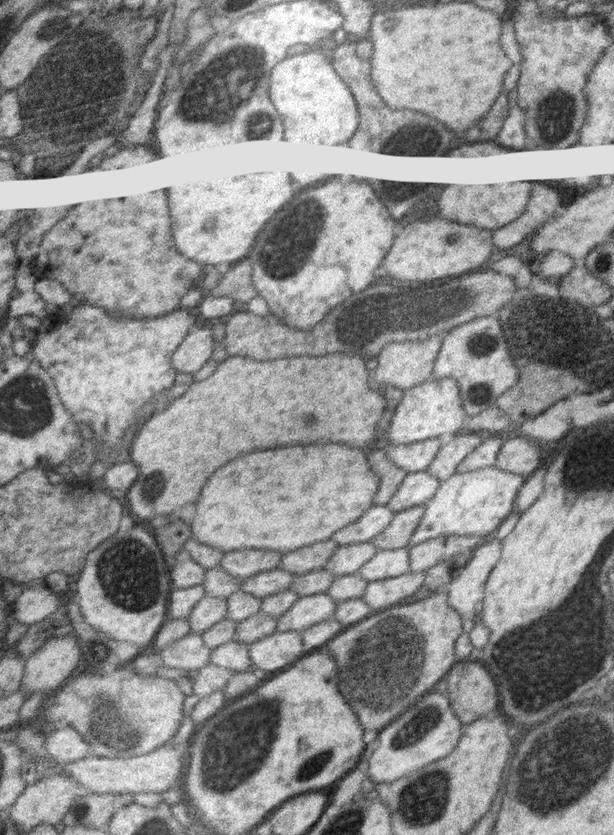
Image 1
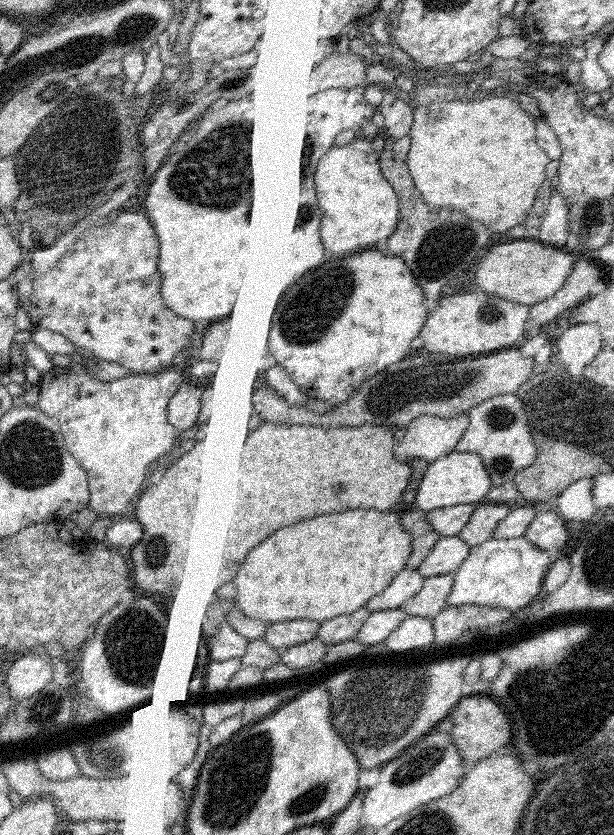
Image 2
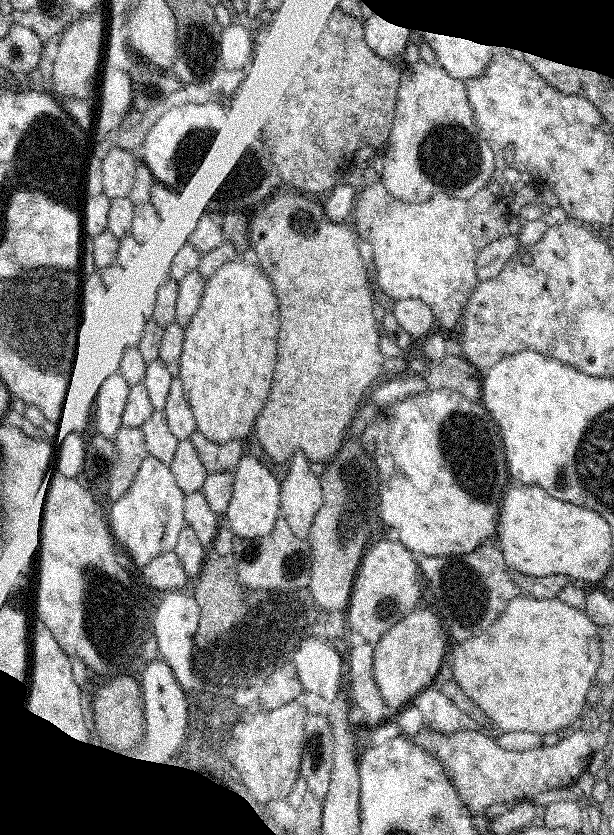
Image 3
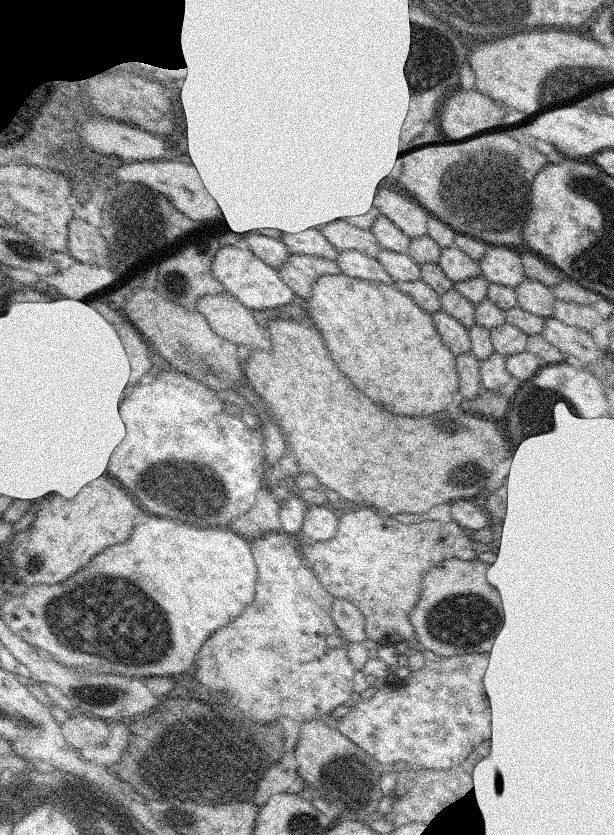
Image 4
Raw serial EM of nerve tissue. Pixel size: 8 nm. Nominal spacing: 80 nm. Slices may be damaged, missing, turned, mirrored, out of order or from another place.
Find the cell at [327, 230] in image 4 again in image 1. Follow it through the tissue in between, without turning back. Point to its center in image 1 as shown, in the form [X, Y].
[398, 535]

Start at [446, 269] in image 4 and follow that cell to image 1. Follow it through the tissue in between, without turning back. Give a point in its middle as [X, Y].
[310, 610]

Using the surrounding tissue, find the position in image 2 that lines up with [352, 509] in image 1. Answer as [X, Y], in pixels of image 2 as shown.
[380, 574]

